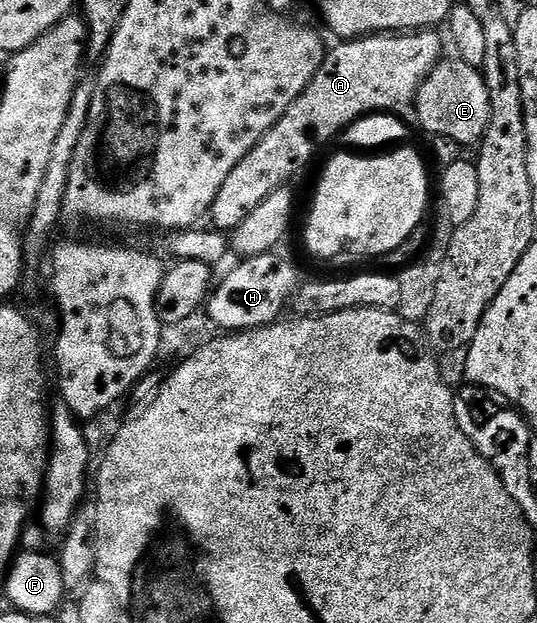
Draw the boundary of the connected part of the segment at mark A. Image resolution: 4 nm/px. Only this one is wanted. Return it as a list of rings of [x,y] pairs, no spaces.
[[[429,28],[415,32],[369,34],[367,38],[347,39],[337,43],[338,46],[333,49],[331,47],[325,53],[323,64],[314,80],[303,90],[302,96],[298,96],[298,100],[294,100],[294,104],[286,108],[282,120],[278,120],[278,124],[274,124],[274,128],[270,128],[266,136],[262,136],[262,140],[246,156],[246,160],[242,160],[242,164],[238,164],[238,168],[234,168],[230,176],[226,176],[218,196],[214,196],[210,211],[211,225],[225,232],[235,230],[238,224],[242,224],[242,220],[246,220],[246,216],[250,216],[250,212],[254,212],[254,208],[258,208],[258,204],[262,204],[262,200],[266,200],[266,196],[270,196],[270,192],[289,185],[293,181],[291,178],[315,156],[316,149],[326,145],[335,134],[336,137],[343,135],[352,123],[367,115],[396,112],[399,111],[399,106],[404,106],[407,102],[408,105],[415,103],[420,85],[442,61],[443,54],[440,53],[444,46],[436,33],[435,29]]]

